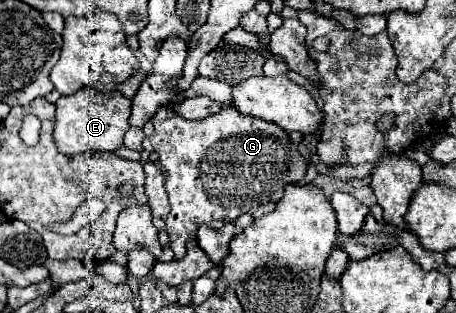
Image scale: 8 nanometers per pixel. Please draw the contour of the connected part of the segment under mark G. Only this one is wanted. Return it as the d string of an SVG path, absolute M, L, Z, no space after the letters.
M232 105L222 109L218 115L210 115L200 121L186 121L180 115L174 115L172 107L160 107L152 117L152 123L154 135L150 137L150 143L168 173L166 191L172 211L166 217L166 233L170 237L168 245L174 251L176 261L186 255L186 241L196 237L200 225L214 225L212 229L220 229L222 225L238 219L242 213L256 211L260 205L268 203L276 191L284 189L286 183L300 181L306 175L306 161L282 127L242 115Z

